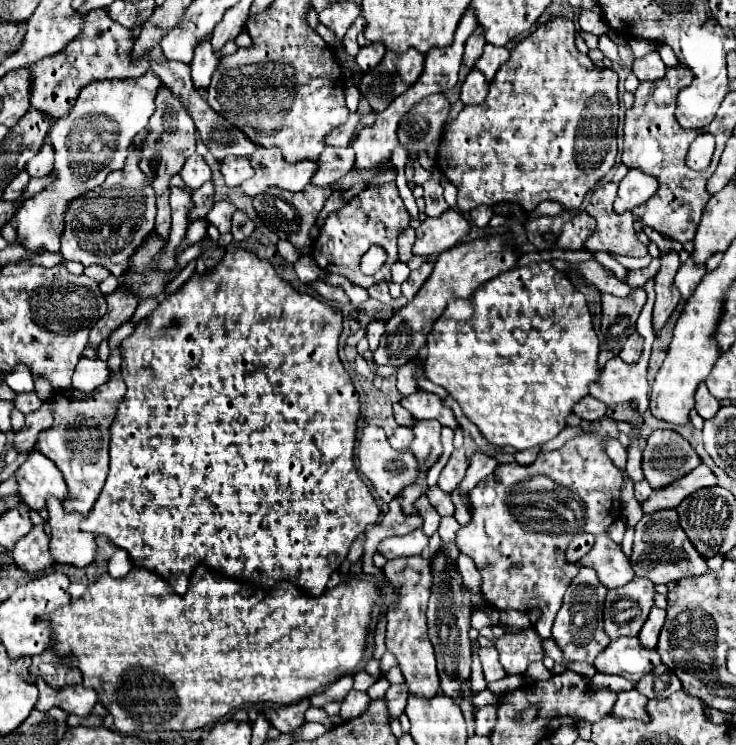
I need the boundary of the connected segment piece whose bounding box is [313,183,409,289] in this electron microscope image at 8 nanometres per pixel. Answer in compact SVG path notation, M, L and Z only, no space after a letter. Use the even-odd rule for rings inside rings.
M383 183L383 185L373 185L367 187L365 191L361 191L359 195L355 195L341 211L331 213L325 219L325 225L321 227L317 245L315 245L315 255L313 259L317 261L317 265L321 267L321 255L323 255L323 269L327 273L335 273L335 275L343 275L347 279L351 279L353 283L369 289L371 285L385 281L391 283L391 271L389 267L397 261L397 235L409 227L409 213L405 209L403 199L399 197L399 191L395 187L395 183ZM373 245L381 245L387 251L387 263L371 277L365 277L359 271L359 257Z

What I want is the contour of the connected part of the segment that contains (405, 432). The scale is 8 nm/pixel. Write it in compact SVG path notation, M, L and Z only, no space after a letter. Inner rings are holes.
M397 427L395 433L389 437L389 443L395 449L407 449L411 441L413 441L413 433L409 431L409 427Z

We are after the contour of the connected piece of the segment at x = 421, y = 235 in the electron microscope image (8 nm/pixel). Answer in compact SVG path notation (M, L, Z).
M447 209L439 217L427 217L417 229L417 241L413 245L415 255L439 255L455 247L461 239L469 235L469 219L455 211Z

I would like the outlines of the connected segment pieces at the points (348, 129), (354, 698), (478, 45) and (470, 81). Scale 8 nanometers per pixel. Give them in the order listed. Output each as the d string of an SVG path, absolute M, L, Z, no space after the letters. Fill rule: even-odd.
M355 111L349 115L349 119L339 127L339 129L333 129L331 135L327 137L327 145L337 145L337 147L345 147L351 143L351 137L359 125L359 119L361 119L361 113Z
M347 693L347 697L343 699L341 703L341 719L349 721L349 719L355 719L359 713L365 711L365 707L369 705L369 695L367 693Z
M477 27L477 29L473 31L473 35L471 35L471 37L467 39L467 43L465 43L463 61L465 61L469 67L473 67L473 63L481 57L483 47L485 47L485 33L481 31L481 27Z
M471 69L461 85L461 101L465 105L481 105L489 93L489 81L483 77L481 71Z

